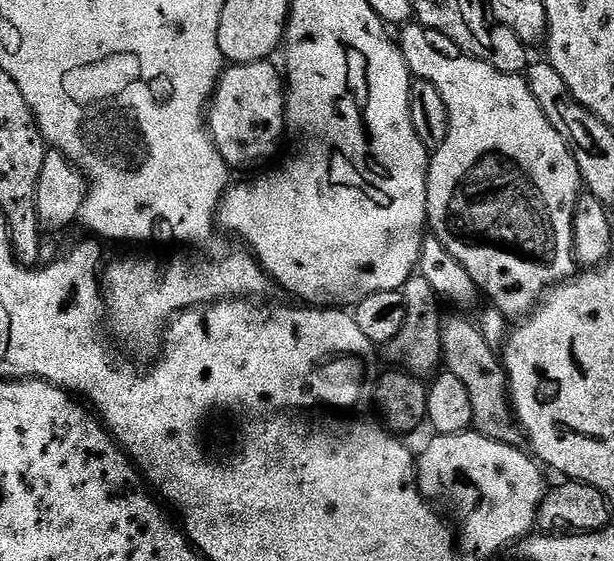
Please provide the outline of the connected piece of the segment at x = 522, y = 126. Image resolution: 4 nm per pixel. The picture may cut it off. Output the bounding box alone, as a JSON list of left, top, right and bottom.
[398,23,582,319]

